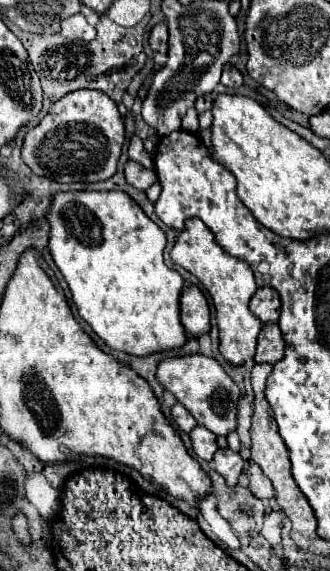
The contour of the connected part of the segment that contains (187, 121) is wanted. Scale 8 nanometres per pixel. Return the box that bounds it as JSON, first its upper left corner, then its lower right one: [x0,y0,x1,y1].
[181,107,200,133]

